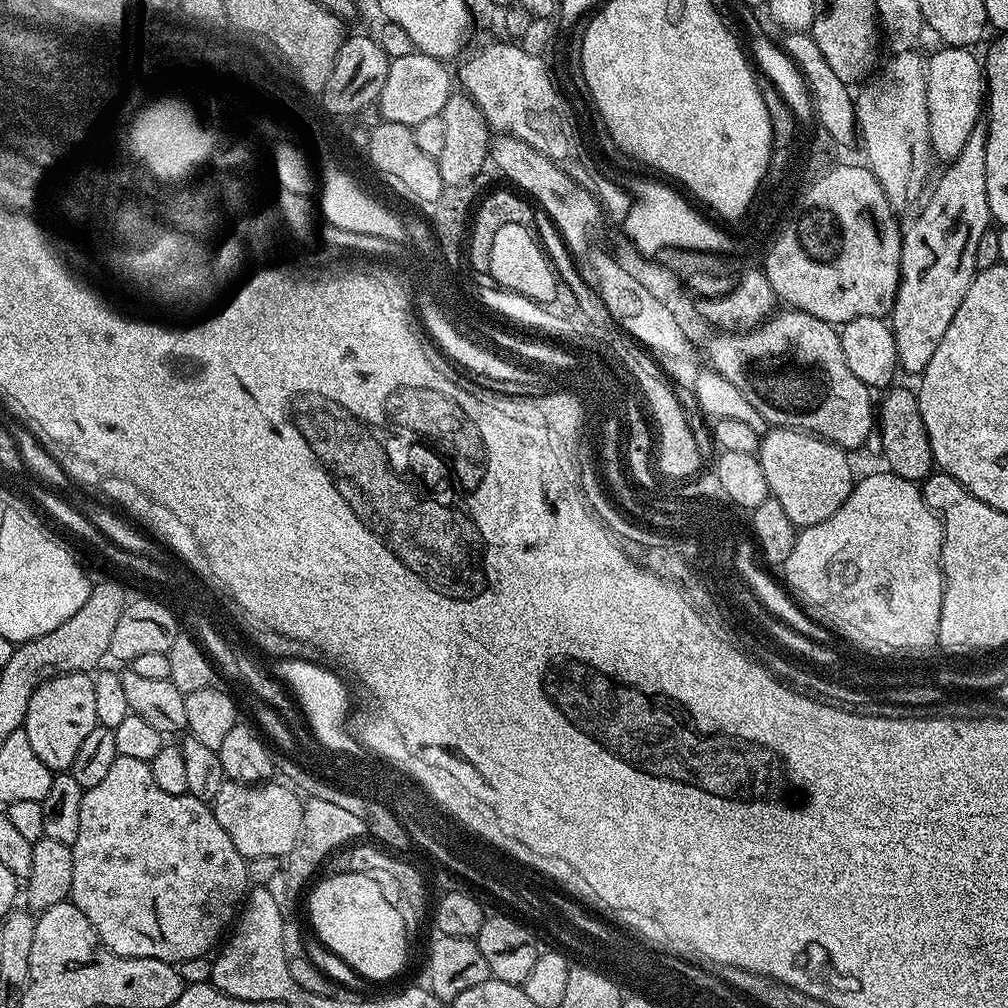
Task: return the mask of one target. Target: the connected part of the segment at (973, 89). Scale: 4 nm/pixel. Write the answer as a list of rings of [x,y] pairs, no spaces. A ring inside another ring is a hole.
[[[940,46],[940,49],[926,60],[926,98],[932,150],[939,159],[941,156],[944,162],[954,161],[956,155],[963,150],[986,104],[986,77],[981,57],[976,57],[974,53],[972,48]]]

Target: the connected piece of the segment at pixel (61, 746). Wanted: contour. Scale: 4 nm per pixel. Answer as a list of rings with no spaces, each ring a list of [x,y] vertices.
[[[71,672],[40,684],[30,698],[22,730],[26,738],[30,738],[34,754],[38,754],[38,758],[42,758],[44,765],[52,769],[53,773],[71,769],[82,741],[88,737],[90,730],[98,727],[94,703],[95,685],[95,679],[89,673]]]

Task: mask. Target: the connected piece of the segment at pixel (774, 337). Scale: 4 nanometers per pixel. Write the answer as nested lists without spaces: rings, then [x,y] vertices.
[[[780,310],[768,317],[763,324],[747,330],[728,330],[716,334],[708,344],[707,363],[726,382],[734,382],[738,390],[766,418],[769,425],[777,428],[799,428],[814,436],[823,436],[839,448],[860,448],[874,432],[873,393],[846,366],[846,354],[842,354],[840,333],[822,318],[814,318],[805,312]]]

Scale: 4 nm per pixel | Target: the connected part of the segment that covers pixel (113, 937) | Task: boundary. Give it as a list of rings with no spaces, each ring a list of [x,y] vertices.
[[[117,756],[114,766],[110,766],[109,772],[106,773],[106,778],[102,778],[102,782],[98,782],[98,786],[85,791],[82,798],[82,814],[78,814],[78,838],[70,847],[74,862],[72,891],[70,893],[71,903],[76,904],[78,910],[82,910],[82,914],[86,914],[86,918],[90,922],[90,926],[94,926],[101,944],[108,951],[113,952],[115,956],[154,958],[177,966],[186,958],[208,956],[217,947],[216,939],[220,935],[223,937],[226,929],[233,923],[234,917],[250,888],[248,861],[244,859],[242,854],[238,854],[238,849],[234,846],[234,842],[230,842],[226,830],[222,830],[222,826],[218,826],[218,818],[214,818],[211,807],[205,801],[193,796],[166,794],[166,790],[161,790],[158,787],[158,782],[154,782],[151,763],[138,758]]]

